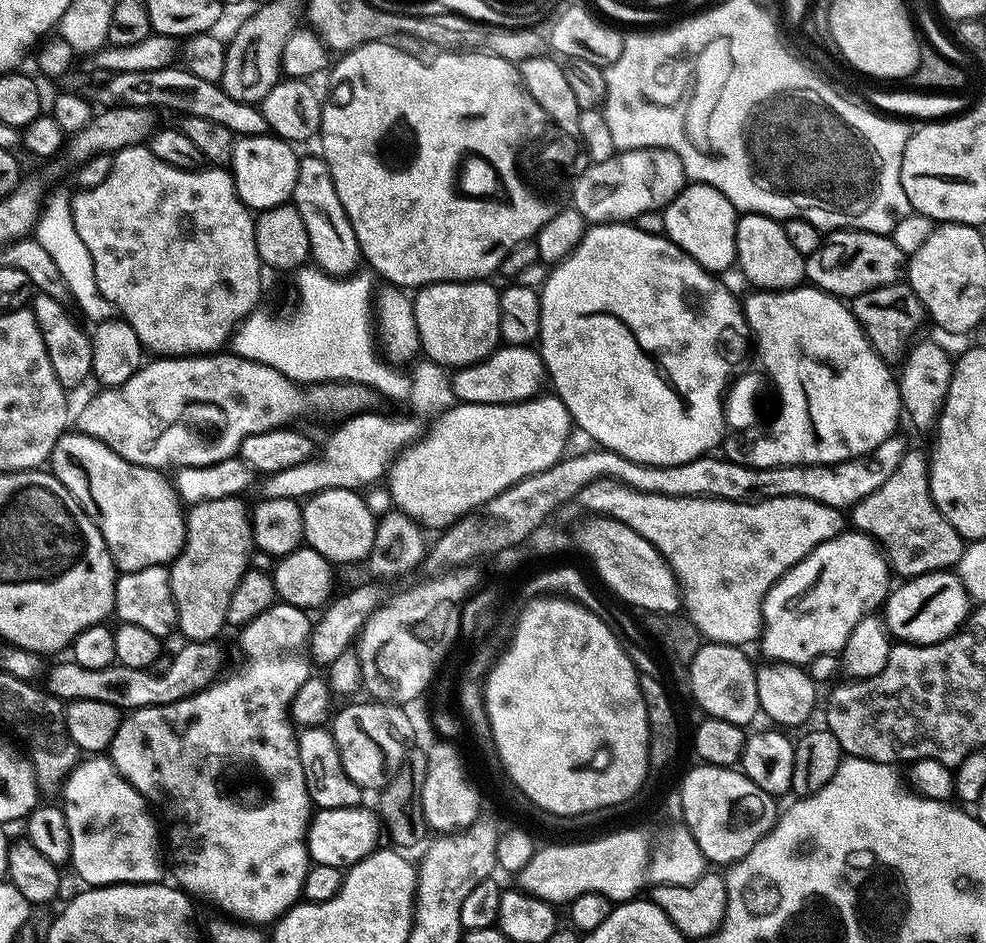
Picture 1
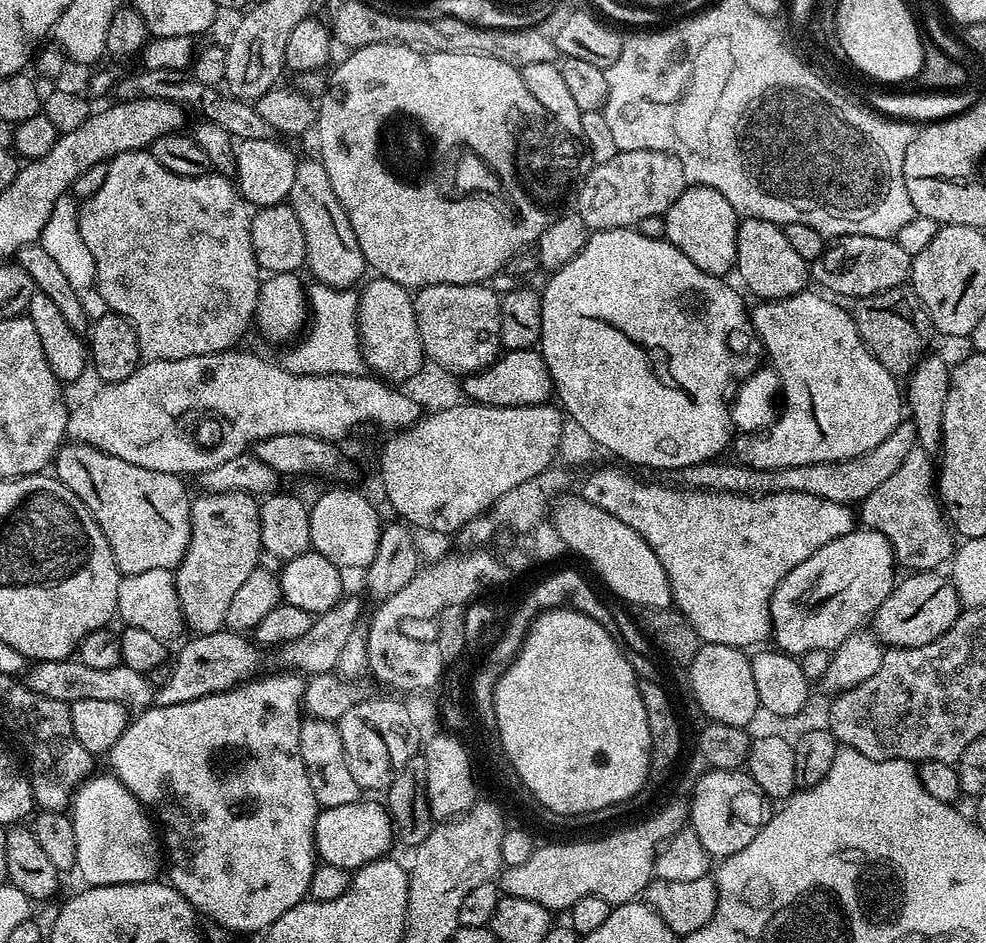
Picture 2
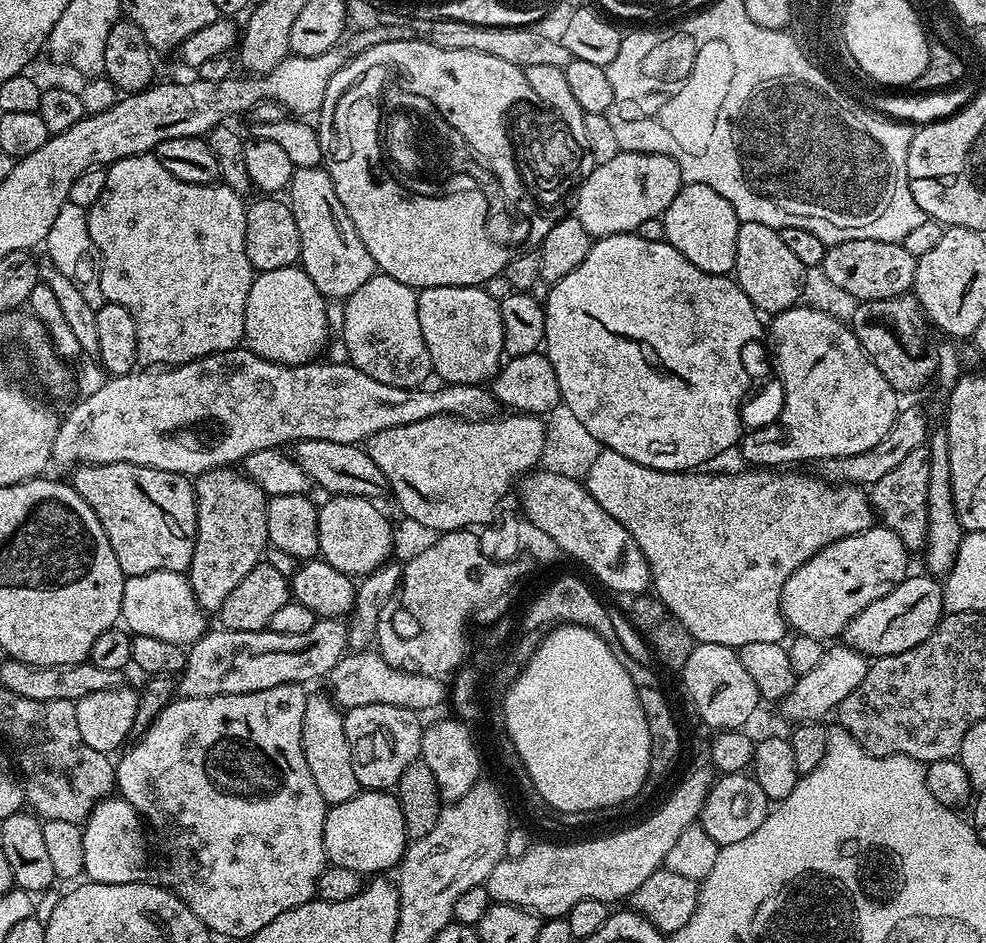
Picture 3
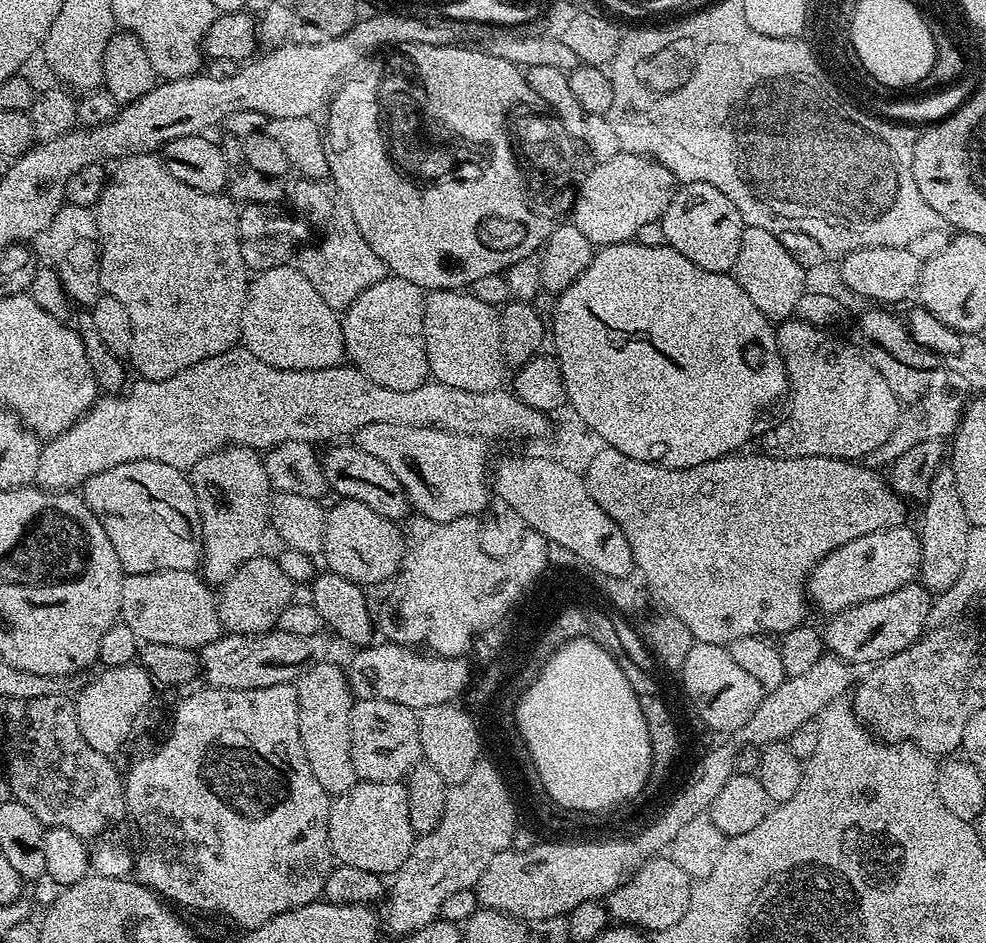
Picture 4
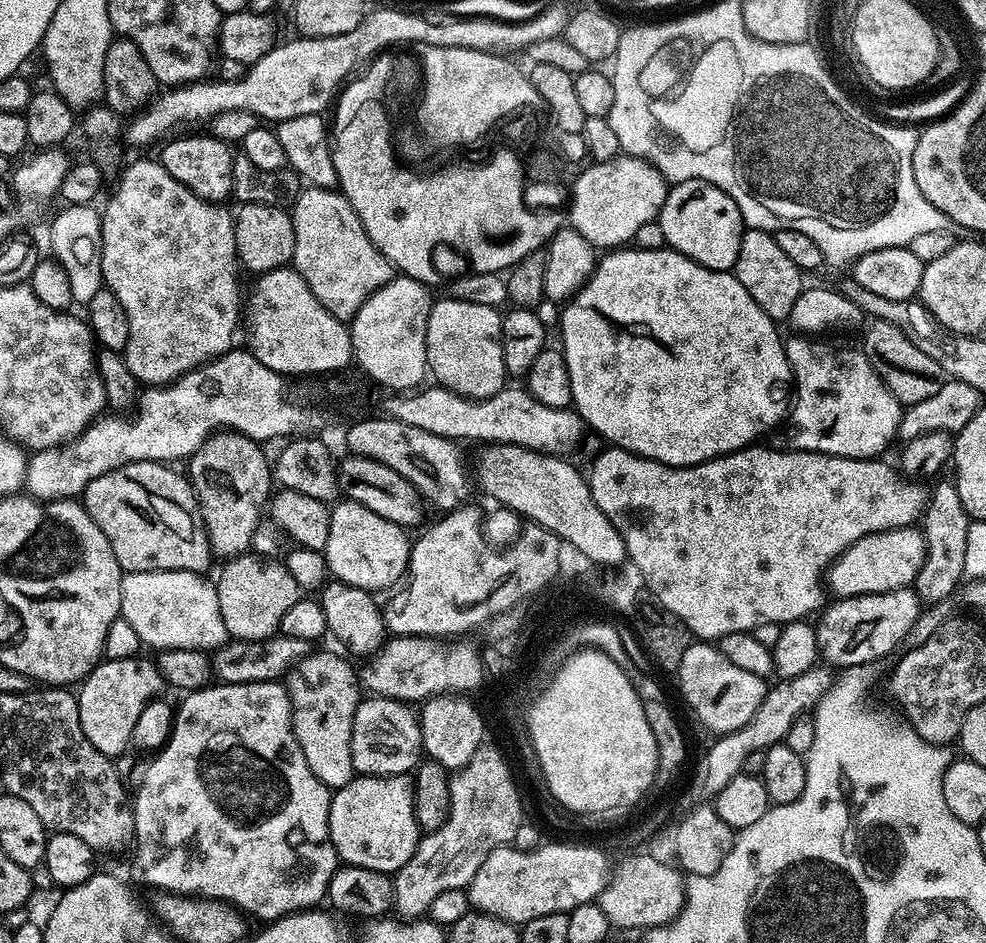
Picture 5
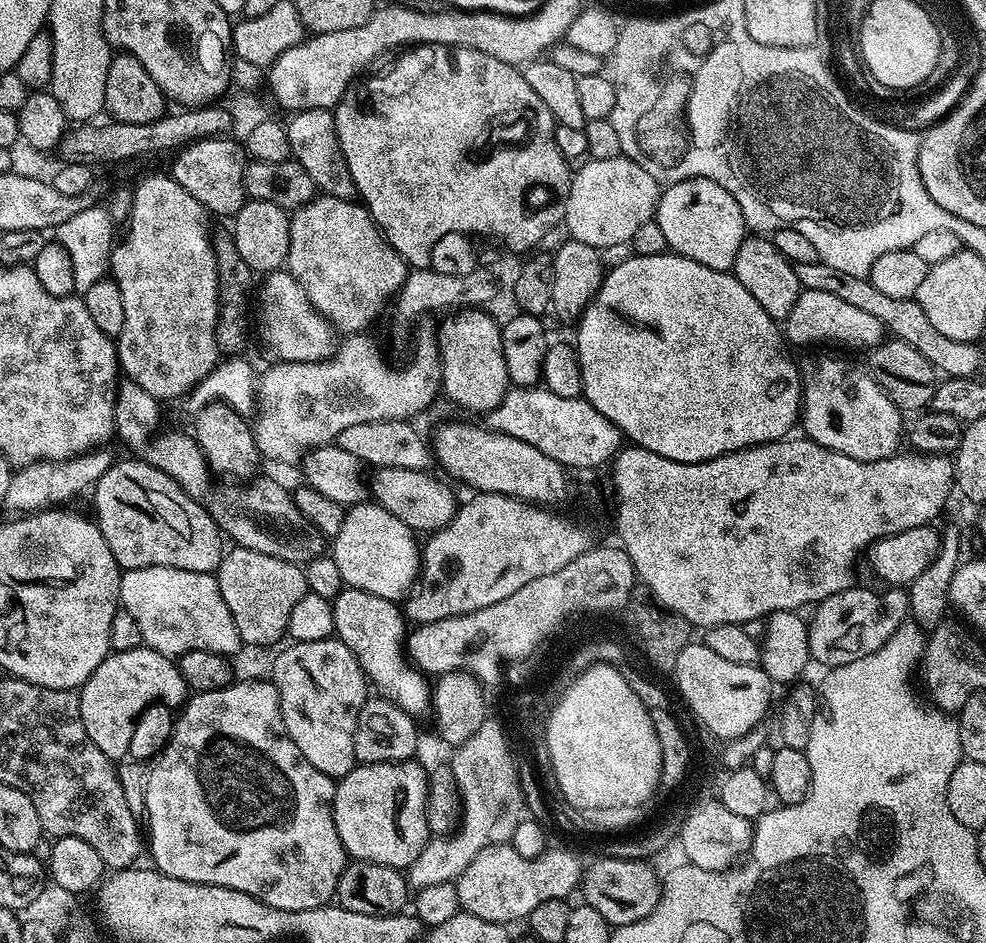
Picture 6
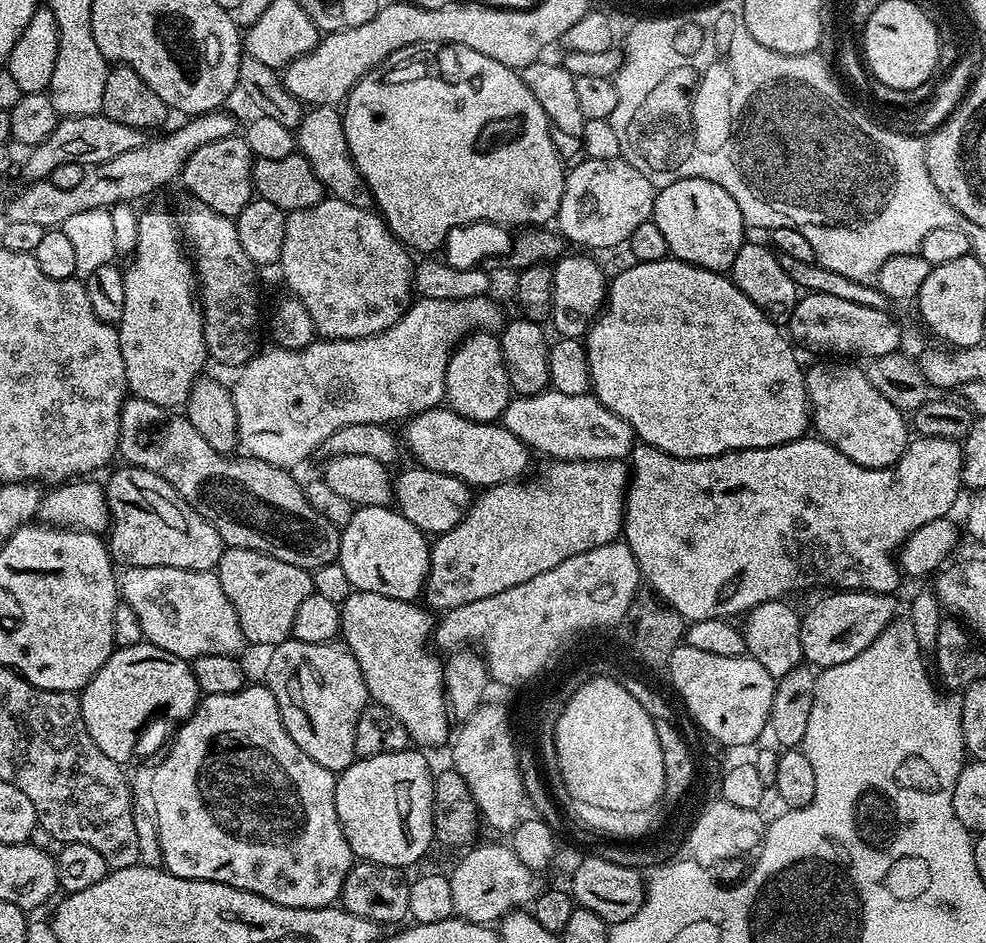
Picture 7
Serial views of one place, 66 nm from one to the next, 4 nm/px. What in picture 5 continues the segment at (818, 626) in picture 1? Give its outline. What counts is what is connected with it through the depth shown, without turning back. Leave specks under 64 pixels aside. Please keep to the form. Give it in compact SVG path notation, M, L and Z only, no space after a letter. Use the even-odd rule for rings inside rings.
M919 527L891 528L858 538L841 556L832 561L826 584L833 597L867 596L869 592L889 592L915 585L918 570L926 562L926 542Z

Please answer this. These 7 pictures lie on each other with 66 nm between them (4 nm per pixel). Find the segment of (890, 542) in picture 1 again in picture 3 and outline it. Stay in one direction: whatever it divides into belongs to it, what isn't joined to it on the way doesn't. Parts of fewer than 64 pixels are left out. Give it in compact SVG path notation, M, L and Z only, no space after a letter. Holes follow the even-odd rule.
M925 446L910 450L910 454L906 454L906 459L899 466L894 466L894 470L890 470L890 474L886 474L886 478L878 478L878 482L871 485L870 488L870 503L879 523L885 528L894 530L894 534L898 534L898 538L902 538L902 542L912 554L919 553L928 538L928 498L926 494L929 482L930 450Z

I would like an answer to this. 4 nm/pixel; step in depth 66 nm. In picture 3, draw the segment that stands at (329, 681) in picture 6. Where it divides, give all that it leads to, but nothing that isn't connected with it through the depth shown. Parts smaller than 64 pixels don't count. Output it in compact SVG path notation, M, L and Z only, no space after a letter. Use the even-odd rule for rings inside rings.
M328 694L308 696L306 710L302 714L302 750L306 754L306 766L314 774L314 783L331 806L349 801L361 791L358 778L354 778L354 765L350 762L350 742L346 742L344 712Z

